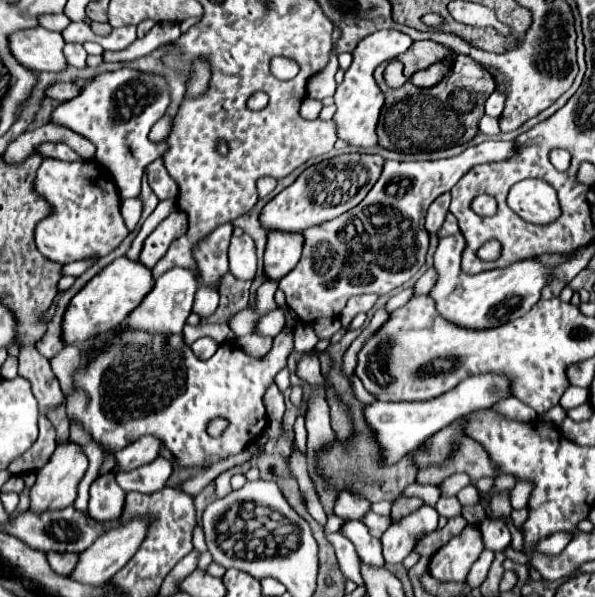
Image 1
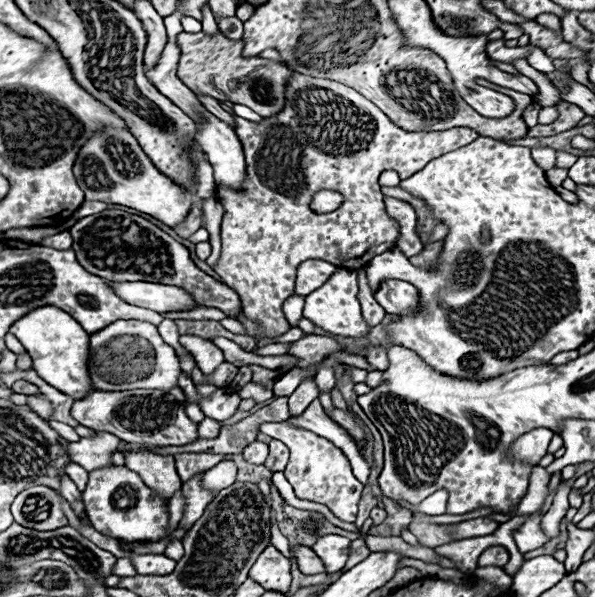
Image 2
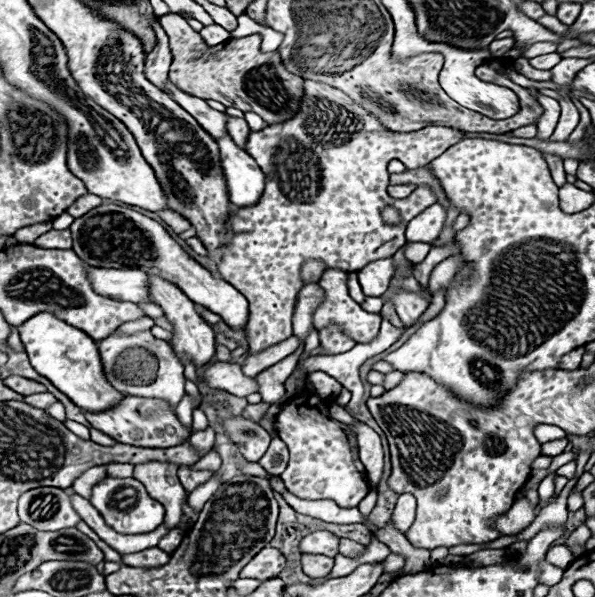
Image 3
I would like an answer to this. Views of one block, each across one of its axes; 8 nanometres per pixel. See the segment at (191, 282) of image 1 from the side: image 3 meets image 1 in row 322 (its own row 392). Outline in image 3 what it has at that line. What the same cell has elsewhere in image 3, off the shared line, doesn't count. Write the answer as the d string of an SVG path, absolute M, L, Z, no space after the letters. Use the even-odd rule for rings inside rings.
M150 330L136 334L112 332L108 338L98 340L98 350L102 356L102 368L108 382L126 394L144 398L164 398L176 406L184 396L184 366L176 358L172 346L166 340L154 338Z

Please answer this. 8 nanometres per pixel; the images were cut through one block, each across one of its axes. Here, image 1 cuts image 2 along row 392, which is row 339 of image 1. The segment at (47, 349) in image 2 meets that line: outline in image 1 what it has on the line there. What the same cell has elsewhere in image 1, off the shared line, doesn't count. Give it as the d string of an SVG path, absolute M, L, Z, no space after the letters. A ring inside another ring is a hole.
M126 256L114 260L112 264L108 264L100 274L96 274L84 290L80 290L72 302L70 308L64 314L64 324L62 324L62 338L66 344L74 344L78 342L78 346L86 344L92 336L98 334L106 334L112 328L120 326L128 314L140 306L140 300L144 300L144 296L152 290L154 284L154 276L152 270L146 268L142 262L134 262Z

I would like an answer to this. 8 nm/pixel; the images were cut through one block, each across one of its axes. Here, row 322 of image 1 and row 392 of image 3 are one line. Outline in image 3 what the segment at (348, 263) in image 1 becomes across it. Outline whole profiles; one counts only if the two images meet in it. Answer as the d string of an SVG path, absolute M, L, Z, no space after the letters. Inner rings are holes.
M304 392L286 402L284 410L276 416L274 426L278 436L290 448L290 462L282 480L286 488L302 500L334 500L340 508L356 508L370 492L364 466L358 458L356 434L348 424L328 416L328 402L316 394Z

